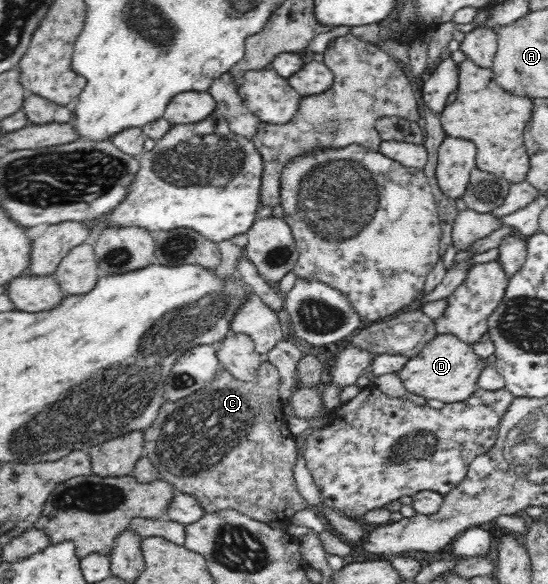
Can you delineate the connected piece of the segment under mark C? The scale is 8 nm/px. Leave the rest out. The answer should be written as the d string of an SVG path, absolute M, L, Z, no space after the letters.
M267 362L260 363L260 367L256 372L256 378L249 380L248 383L241 382L235 379L229 371L221 369L217 371L214 379L200 391L194 392L192 395L186 396L181 400L176 400L170 403L163 404L158 412L158 417L150 424L150 426L143 430L144 434L144 456L147 457L155 468L158 470L159 479L171 483L176 492L191 495L199 501L205 513L224 511L225 509L237 509L241 514L249 516L253 520L265 521L271 523L272 521L286 521L289 520L294 513L300 510L309 508L307 501L301 496L298 491L296 480L293 472L293 464L297 460L297 453L295 453L295 441L293 434L290 433L287 427L287 421L284 411L284 405L280 399L279 393L279 373L277 369Z

